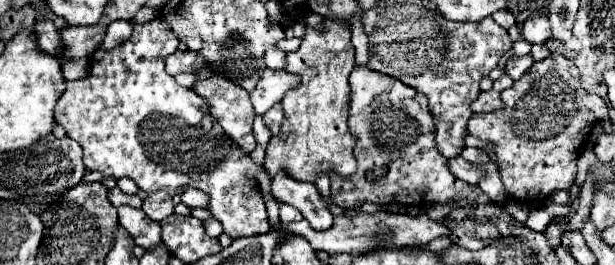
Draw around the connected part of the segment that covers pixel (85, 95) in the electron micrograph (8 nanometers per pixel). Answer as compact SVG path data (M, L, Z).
M155 18L147 24L135 24L129 40L119 44L113 50L107 50L101 60L95 60L85 78L67 82L67 90L57 100L55 122L65 128L65 132L77 140L83 148L83 164L87 170L99 170L105 176L113 178L131 178L135 184L149 192L165 188L171 196L177 188L199 188L211 200L211 214L223 224L227 236L243 238L257 236L271 230L267 220L265 202L255 180L255 174L261 170L249 154L241 152L233 140L221 132L221 126L211 120L207 100L197 96L191 88L179 86L173 76L165 72L165 56L173 54L179 48L177 36L173 36L165 20Z

